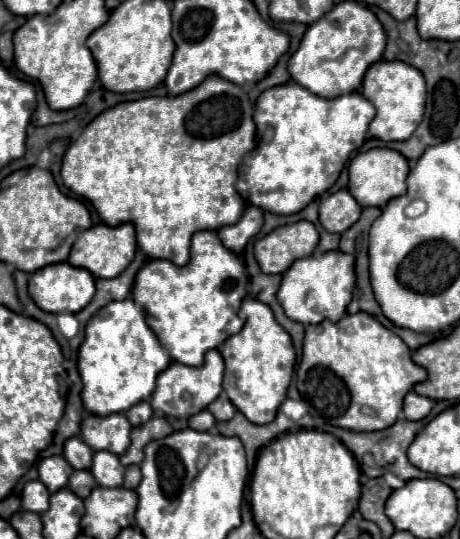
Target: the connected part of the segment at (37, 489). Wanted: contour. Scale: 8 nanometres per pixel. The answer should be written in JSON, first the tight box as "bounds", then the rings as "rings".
{"bounds":[23,480,49,512],"rings":[[[31,480],[23,488],[23,508],[29,512],[45,512],[49,508],[49,490],[41,480]]]}

